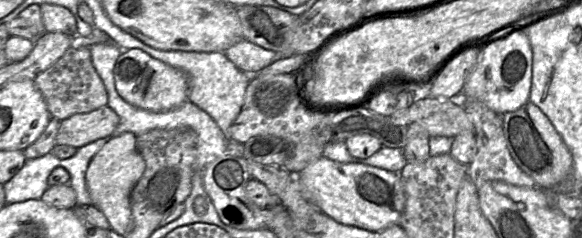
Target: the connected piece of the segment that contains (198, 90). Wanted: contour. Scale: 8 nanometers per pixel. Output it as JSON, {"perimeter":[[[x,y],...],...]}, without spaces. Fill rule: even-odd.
{"perimeter":[[[145,43],[142,50],[151,57],[185,72],[189,85],[188,100],[208,113],[224,132],[229,129],[241,112],[252,75],[241,71],[224,52],[159,50]]]}

